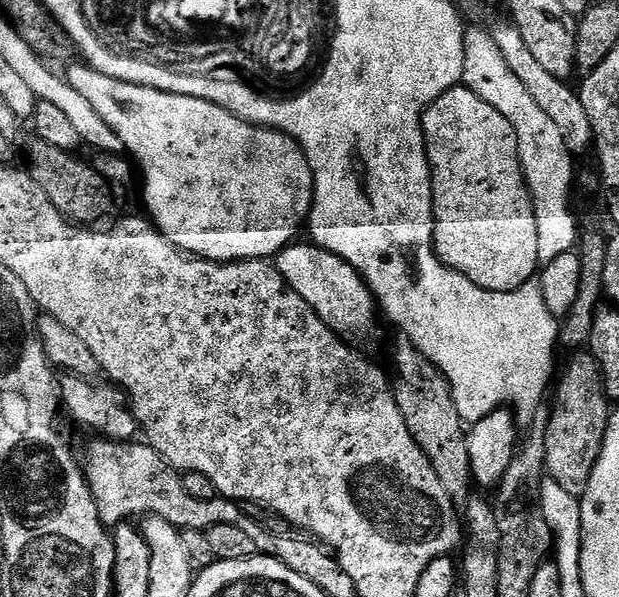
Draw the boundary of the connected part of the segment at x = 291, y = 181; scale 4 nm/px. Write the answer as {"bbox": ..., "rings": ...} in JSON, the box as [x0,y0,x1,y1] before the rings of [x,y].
{"bbox":[67,62,313,264],"rings":[[[84,62],[71,65],[69,72],[67,71],[67,79],[71,86],[75,86],[75,90],[79,90],[79,94],[83,94],[83,98],[87,98],[87,102],[91,102],[99,110],[99,116],[119,134],[119,138],[125,144],[125,152],[135,161],[136,167],[138,169],[141,167],[141,172],[145,175],[145,204],[150,212],[148,215],[155,221],[158,230],[176,248],[190,252],[193,256],[202,256],[205,260],[217,260],[220,264],[229,264],[233,260],[269,260],[298,239],[297,231],[300,228],[302,231],[309,209],[313,207],[313,171],[301,147],[286,132],[278,132],[276,128],[261,128],[258,124],[249,124],[248,121],[239,118],[223,106],[217,106],[203,98],[171,94],[163,90],[123,82],[107,74],[99,74]]]}

